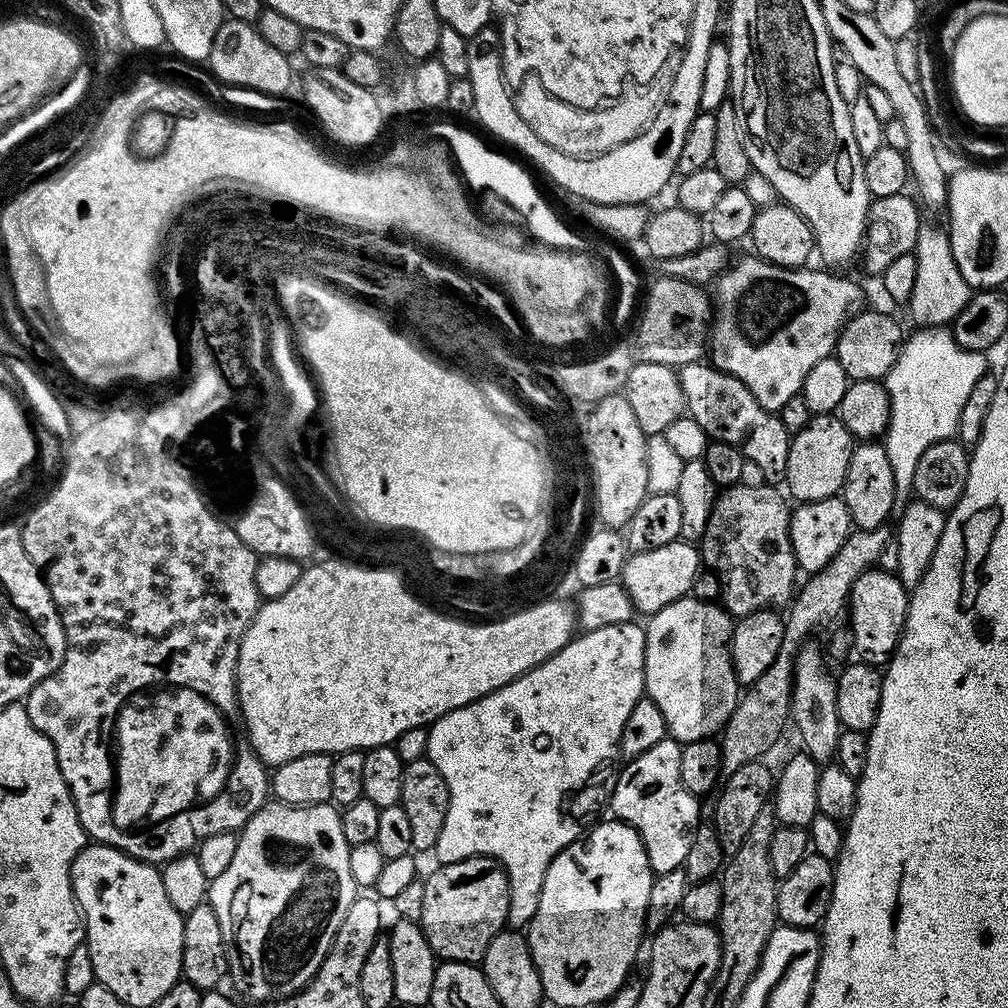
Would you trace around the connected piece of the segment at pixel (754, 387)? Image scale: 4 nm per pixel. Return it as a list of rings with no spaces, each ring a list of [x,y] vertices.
[[[755,254],[744,256],[736,268],[729,266],[716,277],[710,299],[714,315],[710,321],[711,363],[730,373],[758,398],[768,412],[779,413],[792,396],[801,395],[806,374],[822,358],[833,355],[840,332],[859,312],[865,311],[863,292],[855,279],[831,276],[828,272],[811,272],[811,267],[783,268],[770,264]]]

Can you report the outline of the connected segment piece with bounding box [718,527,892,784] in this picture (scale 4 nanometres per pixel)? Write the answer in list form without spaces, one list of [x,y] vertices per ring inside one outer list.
[[[887,527],[875,528],[874,530],[862,531],[853,529],[851,535],[848,536],[846,542],[842,544],[837,554],[815,574],[809,575],[801,583],[797,592],[793,595],[790,602],[789,612],[786,612],[783,630],[782,647],[778,652],[778,657],[774,658],[774,662],[770,664],[770,669],[758,678],[757,682],[749,685],[745,692],[739,697],[735,709],[731,712],[730,718],[724,724],[720,732],[720,768],[719,780],[724,783],[734,774],[740,766],[746,766],[749,762],[761,759],[763,753],[768,751],[779,738],[784,726],[787,727],[792,705],[792,680],[793,680],[793,662],[800,649],[800,645],[805,643],[809,636],[817,626],[826,623],[832,619],[840,609],[844,610],[847,607],[848,596],[852,592],[853,582],[855,582],[869,568],[875,567],[879,562],[880,556],[883,554],[886,544],[891,541],[892,534]]]

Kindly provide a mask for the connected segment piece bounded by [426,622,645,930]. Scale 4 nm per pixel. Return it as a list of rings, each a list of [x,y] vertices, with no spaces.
[[[639,623],[619,624],[618,626],[602,626],[602,630],[584,632],[569,640],[568,645],[558,650],[546,662],[529,672],[523,672],[517,680],[511,680],[506,686],[496,688],[490,694],[478,698],[461,708],[450,710],[444,716],[438,717],[428,728],[428,754],[426,759],[438,766],[442,778],[446,778],[446,786],[450,790],[450,810],[446,810],[446,822],[442,826],[442,834],[434,849],[434,856],[440,864],[449,864],[465,860],[471,856],[492,856],[508,875],[510,886],[510,906],[508,907],[508,924],[513,929],[520,930],[531,924],[538,910],[538,902],[542,898],[542,882],[546,882],[546,870],[550,870],[550,862],[566,846],[581,839],[593,824],[597,823],[600,811],[609,807],[612,791],[618,775],[618,760],[620,756],[620,739],[622,725],[634,710],[634,702],[645,695],[644,691],[644,633],[645,629]]]

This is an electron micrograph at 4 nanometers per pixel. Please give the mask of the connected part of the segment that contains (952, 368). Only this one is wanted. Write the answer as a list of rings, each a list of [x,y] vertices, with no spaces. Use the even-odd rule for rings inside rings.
[[[943,325],[921,327],[905,339],[894,366],[884,379],[891,402],[891,420],[882,443],[893,471],[898,504],[909,501],[916,464],[925,450],[955,435],[958,418],[970,391],[988,371],[986,359],[983,352],[966,351],[958,346],[951,329]]]

